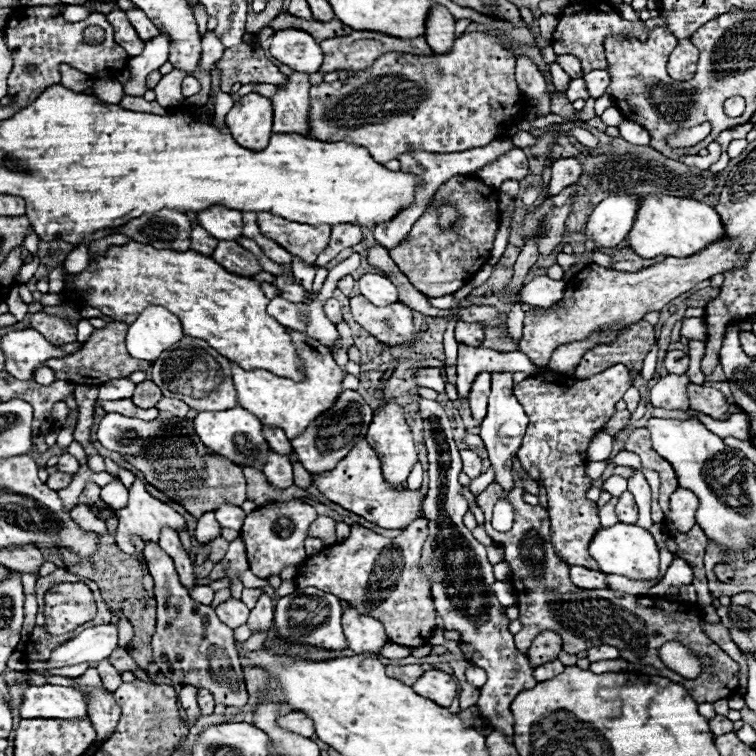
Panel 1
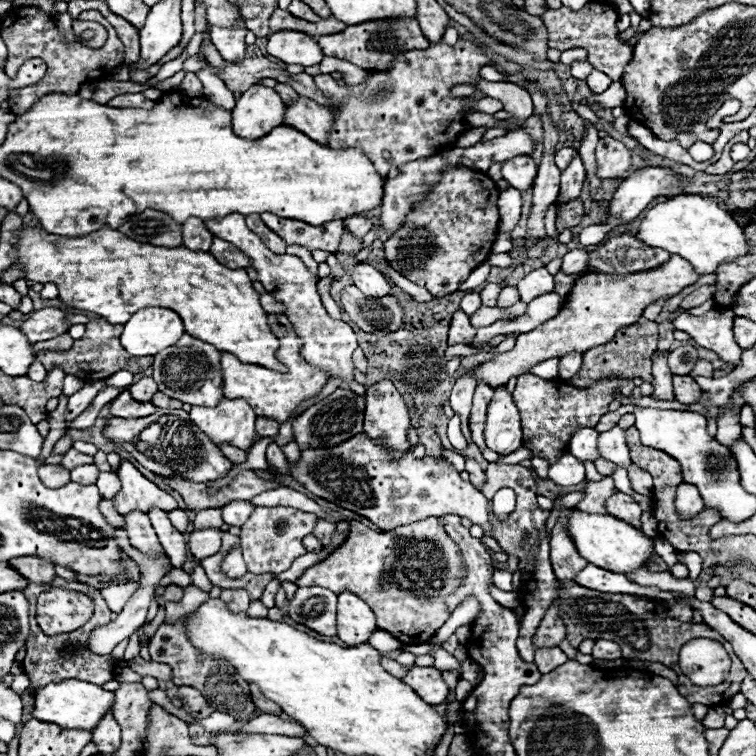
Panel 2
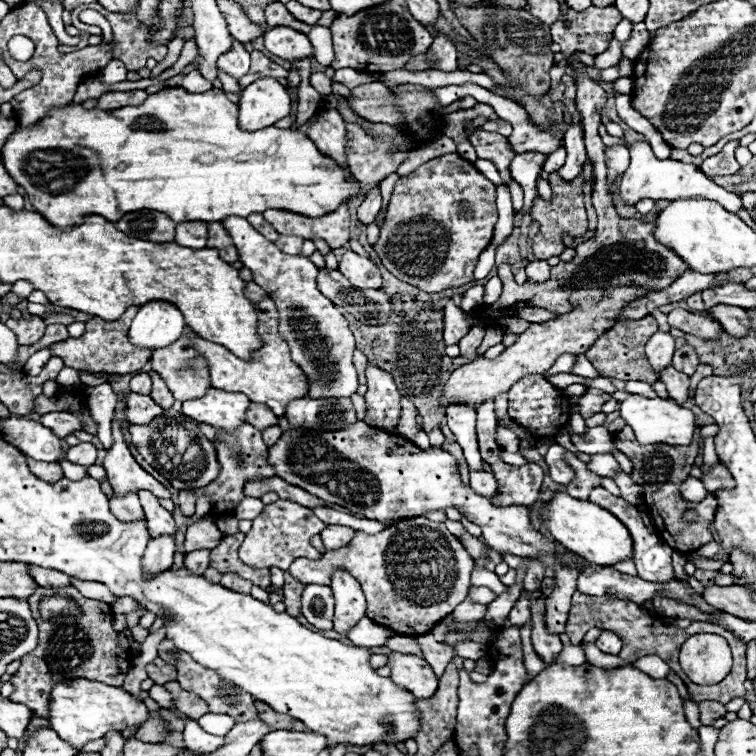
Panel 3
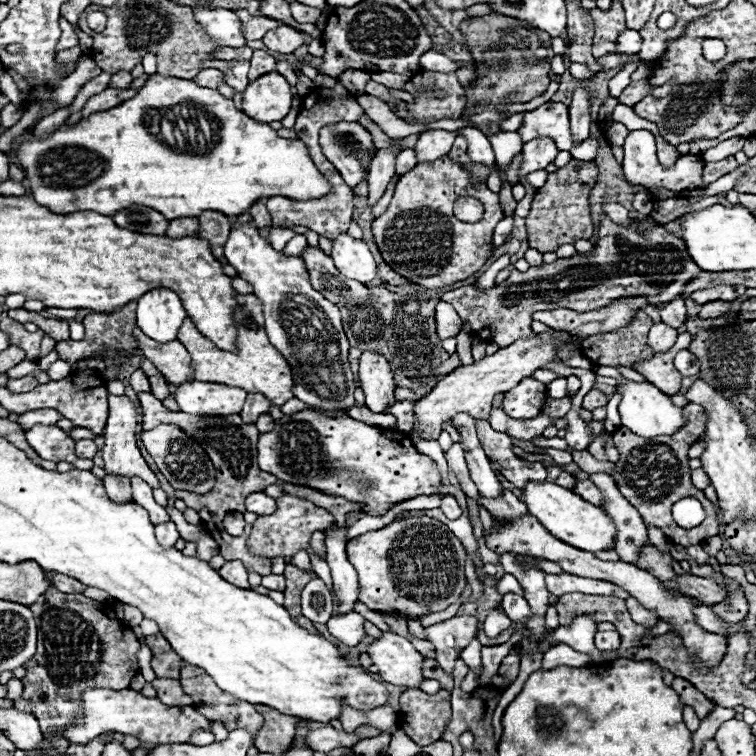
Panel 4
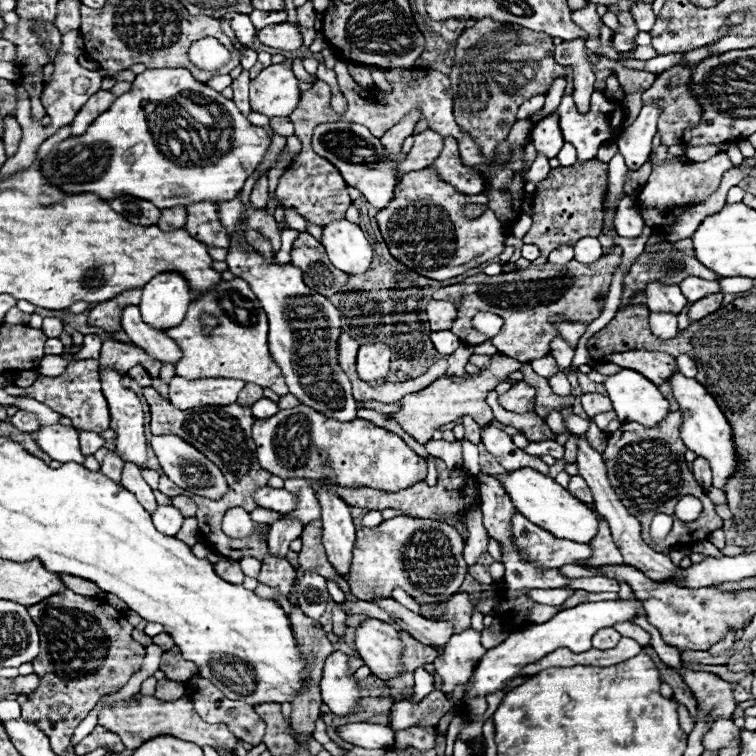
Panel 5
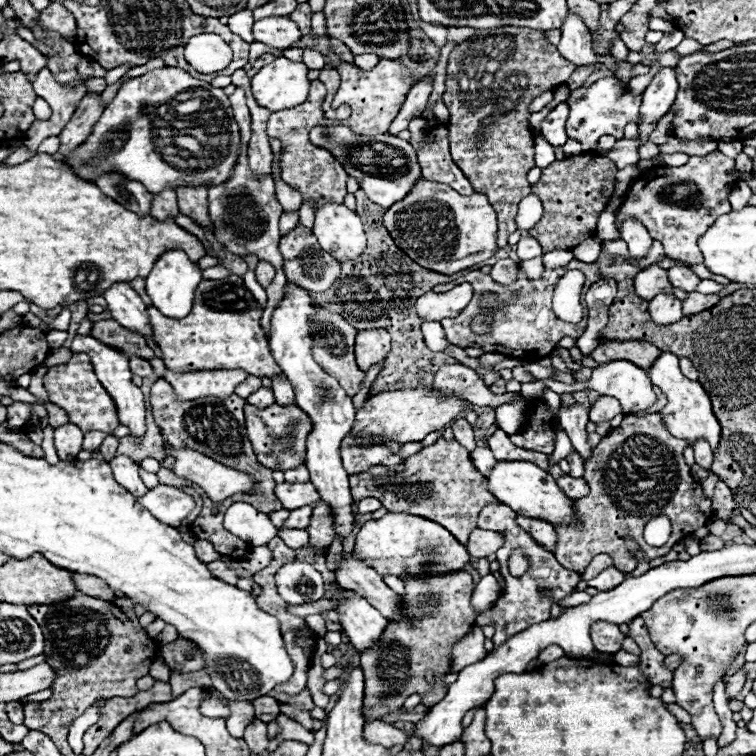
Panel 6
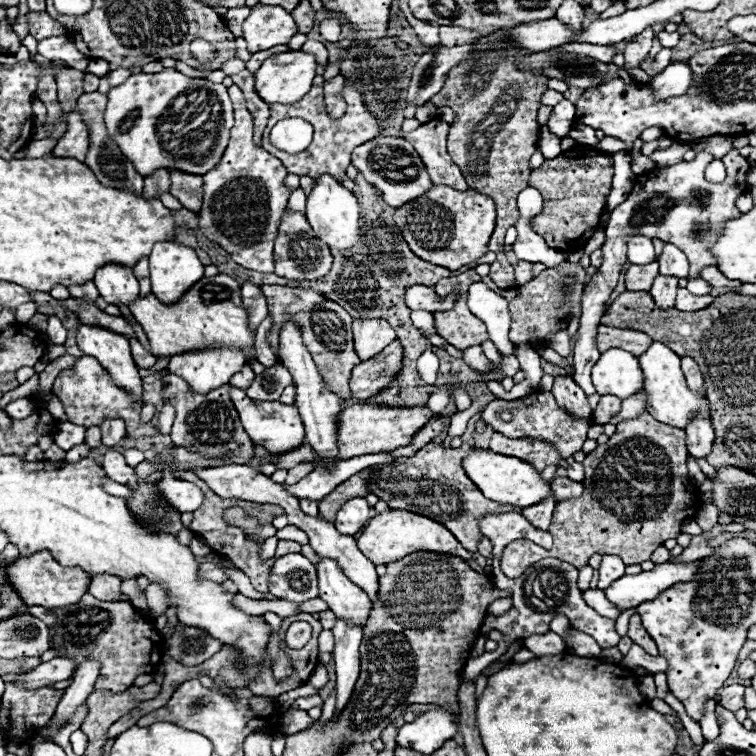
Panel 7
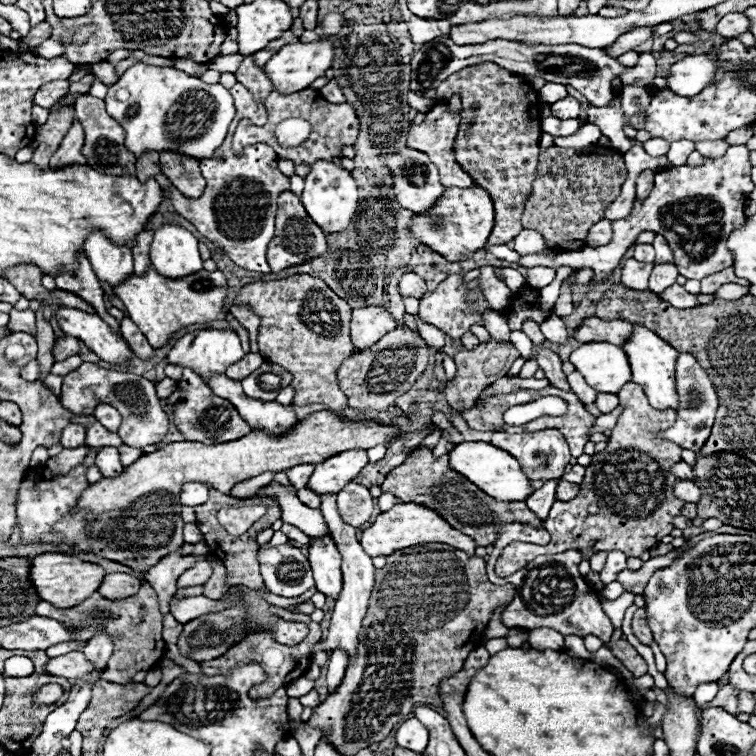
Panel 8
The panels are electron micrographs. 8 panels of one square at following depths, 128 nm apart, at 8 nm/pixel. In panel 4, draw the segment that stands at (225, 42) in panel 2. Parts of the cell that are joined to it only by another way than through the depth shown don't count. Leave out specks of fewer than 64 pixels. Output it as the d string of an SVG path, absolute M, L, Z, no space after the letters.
M232 62L232 72L224 74L224 80L228 86L232 86L236 92L244 94L248 86L248 62Z

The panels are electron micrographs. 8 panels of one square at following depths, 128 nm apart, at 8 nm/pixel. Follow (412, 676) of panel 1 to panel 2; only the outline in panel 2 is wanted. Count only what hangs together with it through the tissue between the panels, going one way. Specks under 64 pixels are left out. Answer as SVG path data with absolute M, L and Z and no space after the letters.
M382 658L380 664L384 666L386 672L390 672L390 674L396 676L396 678L402 678L402 676L406 674L406 670L408 670L408 666L402 666L402 664L398 664L396 660L390 660L390 658Z

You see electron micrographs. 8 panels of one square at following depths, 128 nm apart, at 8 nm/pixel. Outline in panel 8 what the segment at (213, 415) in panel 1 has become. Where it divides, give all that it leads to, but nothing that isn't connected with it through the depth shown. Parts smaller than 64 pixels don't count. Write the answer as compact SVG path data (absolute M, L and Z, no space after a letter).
M206 328L206 330L196 330L196 332L188 332L182 338L176 340L176 344L172 346L172 350L166 356L166 362L170 364L180 364L184 368L194 370L196 374L200 374L204 380L212 374L222 374L226 372L226 368L234 362L238 362L244 356L242 348L240 348L240 338L234 330L226 330L226 328Z

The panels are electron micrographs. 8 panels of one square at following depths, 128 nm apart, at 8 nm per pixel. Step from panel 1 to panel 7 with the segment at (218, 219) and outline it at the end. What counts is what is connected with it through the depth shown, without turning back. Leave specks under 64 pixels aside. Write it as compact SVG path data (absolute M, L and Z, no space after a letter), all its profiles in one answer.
M286 322L282 326L280 332L280 356L278 362L282 366L286 366L290 370L290 374L294 376L294 384L296 384L296 406L300 410L300 416L304 420L304 428L306 428L306 442L312 446L312 450L316 454L320 454L320 458L334 458L336 456L336 414L344 408L344 400L338 398L336 394L332 394L324 384L322 378L316 370L316 364L312 362L308 350L302 344L300 338L300 330L292 324Z

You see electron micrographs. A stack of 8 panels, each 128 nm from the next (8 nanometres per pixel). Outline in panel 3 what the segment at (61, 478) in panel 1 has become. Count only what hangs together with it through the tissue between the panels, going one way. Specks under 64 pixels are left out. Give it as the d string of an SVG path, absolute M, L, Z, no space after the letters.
M28 458L28 466L30 466L30 470L32 470L38 478L42 478L42 480L46 480L46 482L56 482L56 480L64 478L62 468L60 468L58 462L40 462L40 460Z

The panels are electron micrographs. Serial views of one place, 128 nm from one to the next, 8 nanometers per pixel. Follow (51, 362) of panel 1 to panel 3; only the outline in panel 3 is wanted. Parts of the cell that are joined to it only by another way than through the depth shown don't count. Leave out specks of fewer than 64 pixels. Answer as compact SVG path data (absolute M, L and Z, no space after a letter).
M130 306L122 318L116 322L106 322L98 316L90 318L86 322L86 332L80 338L68 338L64 342L52 344L52 356L60 356L66 366L76 368L76 370L86 370L86 372L108 372L108 374L130 374L138 372L148 360L150 360L150 350L144 350L140 346L132 346L128 342L128 326L136 314L136 306Z

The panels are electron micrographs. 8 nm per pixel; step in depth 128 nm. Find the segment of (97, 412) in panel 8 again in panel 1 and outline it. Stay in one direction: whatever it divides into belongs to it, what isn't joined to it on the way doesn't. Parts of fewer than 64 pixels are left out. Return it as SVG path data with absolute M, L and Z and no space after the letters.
M144 542L144 556L156 582L154 592L158 602L158 618L156 632L152 636L152 650L160 672L170 678L172 684L192 684L196 688L210 690L214 702L224 704L226 708L244 708L248 704L248 692L234 646L234 630L216 618L212 606L202 606L188 596L188 590L178 580L172 558L156 542Z

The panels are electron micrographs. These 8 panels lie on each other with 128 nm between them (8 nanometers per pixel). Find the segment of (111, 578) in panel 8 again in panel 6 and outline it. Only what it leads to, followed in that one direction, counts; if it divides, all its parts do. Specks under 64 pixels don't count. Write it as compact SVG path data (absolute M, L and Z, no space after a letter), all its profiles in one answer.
M74 574L74 582L82 594L88 594L88 596L98 598L98 600L114 598L114 590L100 578L88 578L84 574Z

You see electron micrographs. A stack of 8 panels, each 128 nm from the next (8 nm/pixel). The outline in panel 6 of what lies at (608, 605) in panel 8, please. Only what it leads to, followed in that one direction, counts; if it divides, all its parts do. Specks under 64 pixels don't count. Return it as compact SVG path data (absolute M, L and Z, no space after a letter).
M574 592L574 594L566 596L566 600L562 600L560 606L562 606L562 608L572 608L572 606L586 604L586 602L590 602L590 600L592 600L592 596L590 596L588 592Z

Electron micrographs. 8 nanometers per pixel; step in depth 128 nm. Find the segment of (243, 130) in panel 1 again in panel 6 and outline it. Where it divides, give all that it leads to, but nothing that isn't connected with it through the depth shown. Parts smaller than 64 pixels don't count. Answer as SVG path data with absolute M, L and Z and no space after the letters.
M284 56L260 68L252 78L256 102L272 112L288 110L306 100L310 90L308 68L304 62L292 62Z

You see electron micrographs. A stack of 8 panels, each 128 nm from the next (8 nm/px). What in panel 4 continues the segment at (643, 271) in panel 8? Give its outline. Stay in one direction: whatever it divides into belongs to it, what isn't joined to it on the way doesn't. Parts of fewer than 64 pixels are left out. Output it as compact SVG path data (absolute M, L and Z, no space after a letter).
M676 296L672 302L666 302L662 308L660 308L660 316L662 316L662 322L666 322L668 326L682 326L686 322L686 308L684 308L684 298Z

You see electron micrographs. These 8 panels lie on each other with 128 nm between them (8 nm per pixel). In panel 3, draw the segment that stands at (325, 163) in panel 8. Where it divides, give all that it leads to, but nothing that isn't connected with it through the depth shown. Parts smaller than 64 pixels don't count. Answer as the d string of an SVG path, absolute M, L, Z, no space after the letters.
M352 250L344 252L338 270L356 288L374 288L374 290L378 290L382 286L382 276L380 276L376 264L370 258L364 258L364 256L360 256Z

